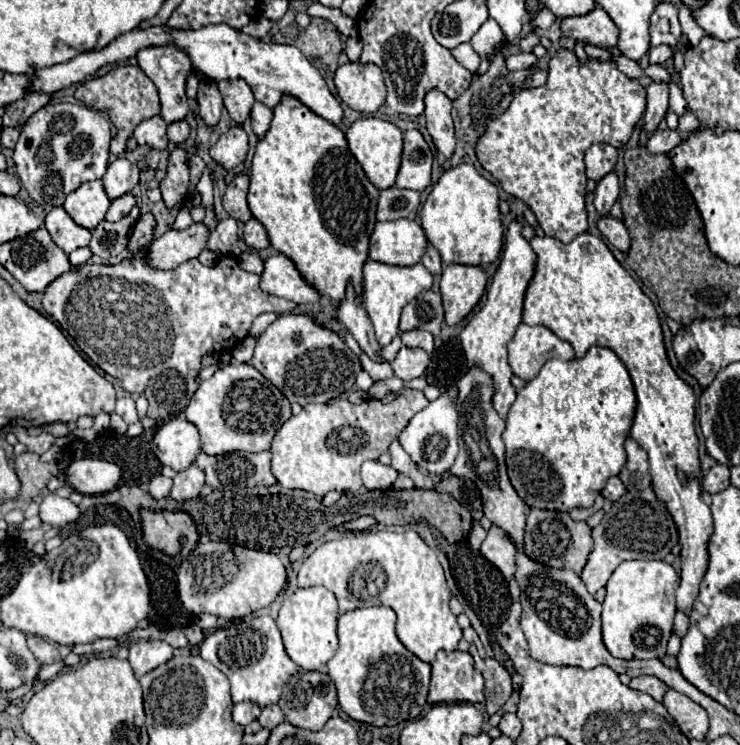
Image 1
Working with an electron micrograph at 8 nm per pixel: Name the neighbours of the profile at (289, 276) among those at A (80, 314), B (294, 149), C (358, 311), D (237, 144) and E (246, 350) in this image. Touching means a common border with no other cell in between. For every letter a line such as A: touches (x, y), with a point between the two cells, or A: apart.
A: touches (275, 295)
B: touches (302, 274)
C: apart
D: apart
E: apart

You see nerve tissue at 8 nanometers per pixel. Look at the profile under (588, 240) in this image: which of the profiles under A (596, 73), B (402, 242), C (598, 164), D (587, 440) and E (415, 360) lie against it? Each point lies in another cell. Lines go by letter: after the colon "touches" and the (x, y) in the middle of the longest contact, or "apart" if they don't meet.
A: touches (564, 242)
B: apart
C: apart
D: touches (627, 372)
E: apart

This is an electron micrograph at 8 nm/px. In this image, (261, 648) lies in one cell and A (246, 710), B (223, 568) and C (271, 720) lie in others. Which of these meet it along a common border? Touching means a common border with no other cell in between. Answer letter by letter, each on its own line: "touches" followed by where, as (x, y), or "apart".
A: touches (251, 702)
B: touches (244, 618)
C: touches (270, 704)

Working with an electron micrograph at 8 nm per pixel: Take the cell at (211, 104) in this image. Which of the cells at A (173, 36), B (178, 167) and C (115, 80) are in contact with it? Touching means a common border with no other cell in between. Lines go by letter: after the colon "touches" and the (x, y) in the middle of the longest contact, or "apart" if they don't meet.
A: touches (209, 78)
B: apart
C: apart

